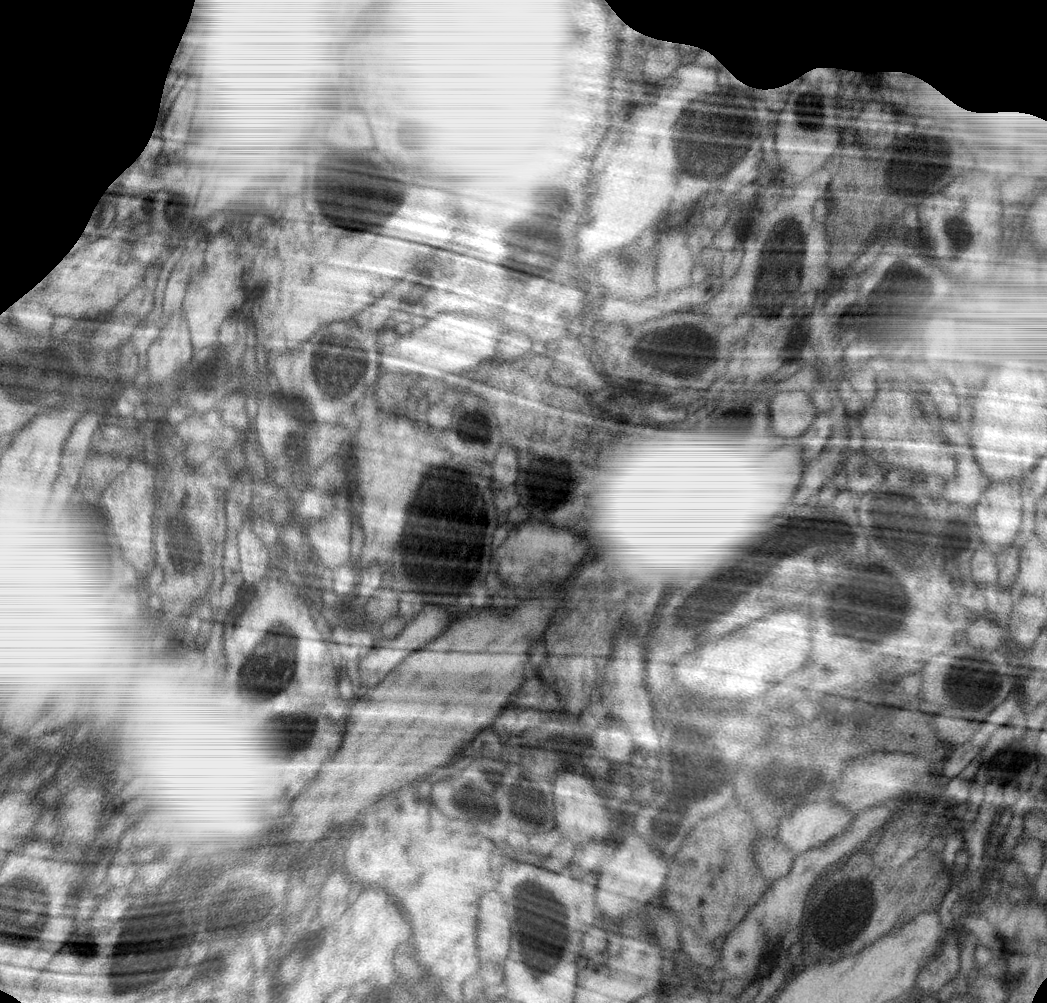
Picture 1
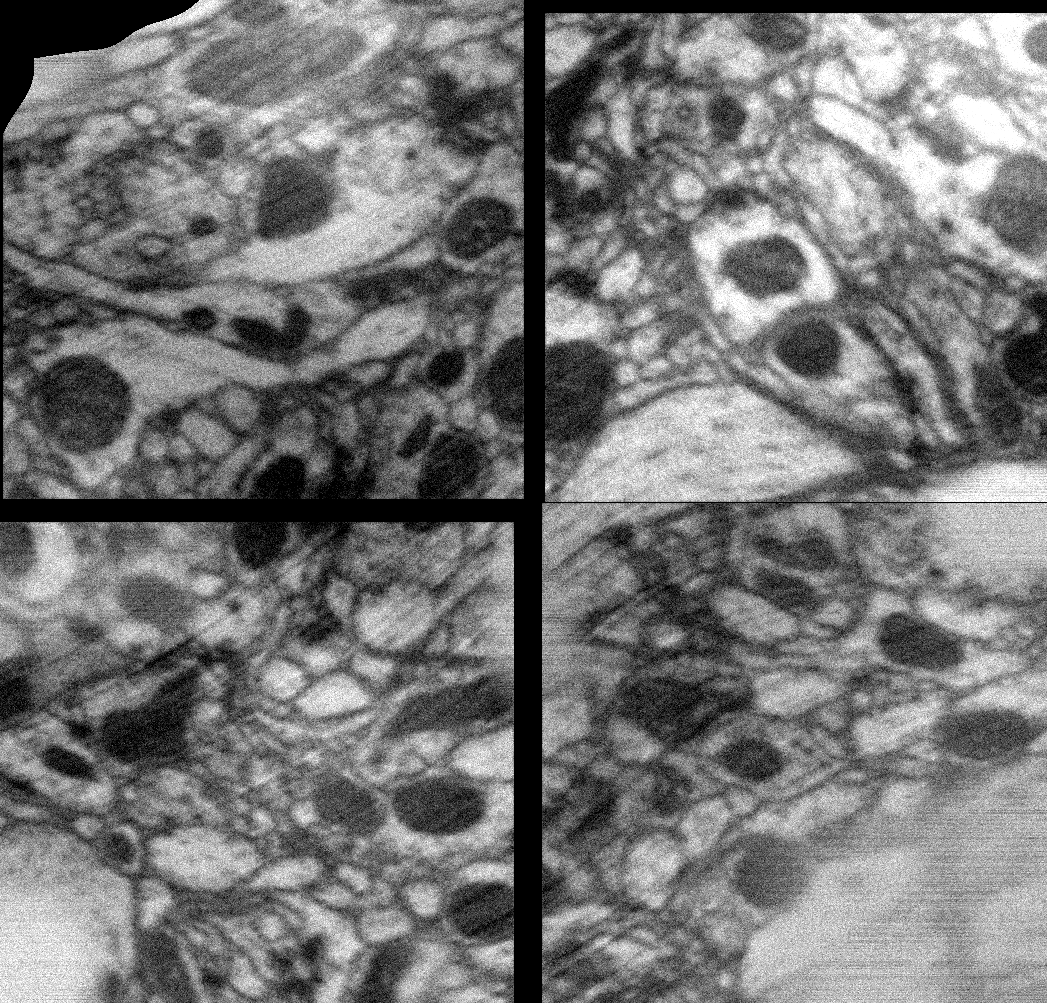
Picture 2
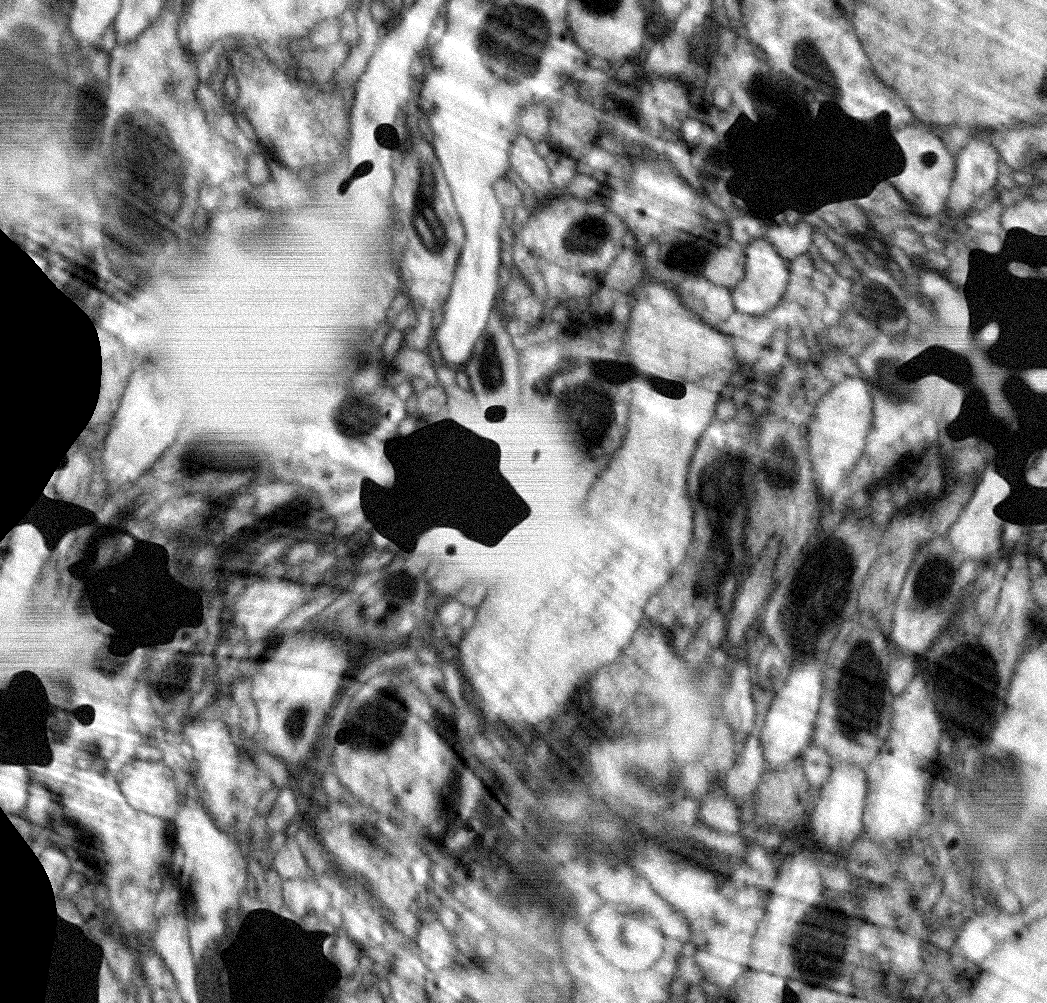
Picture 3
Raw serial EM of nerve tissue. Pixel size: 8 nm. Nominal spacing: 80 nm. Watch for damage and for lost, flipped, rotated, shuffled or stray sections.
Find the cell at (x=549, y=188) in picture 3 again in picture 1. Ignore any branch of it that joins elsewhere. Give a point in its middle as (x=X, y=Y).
(x=676, y=266)

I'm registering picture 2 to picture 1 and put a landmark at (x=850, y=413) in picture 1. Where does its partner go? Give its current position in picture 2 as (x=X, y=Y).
(x=259, y=730)

